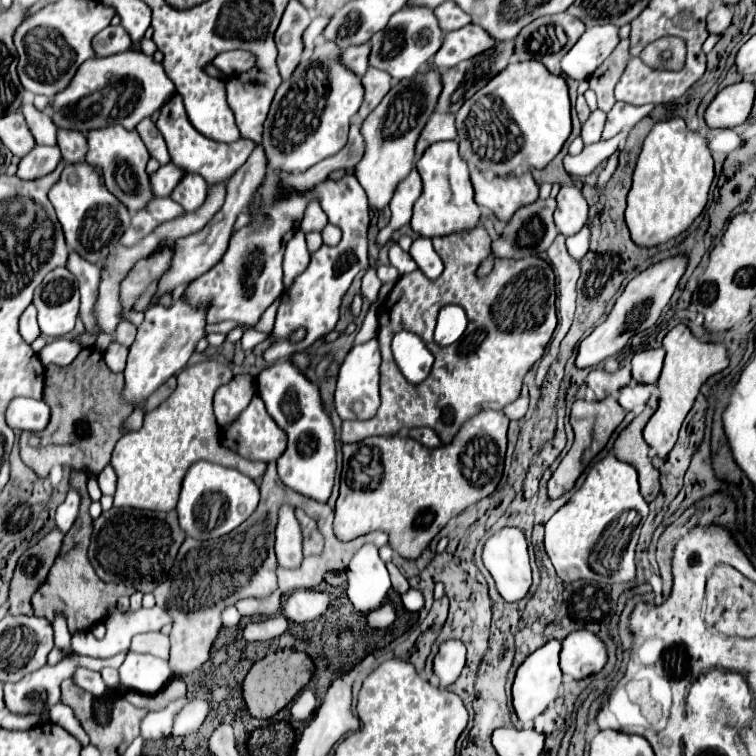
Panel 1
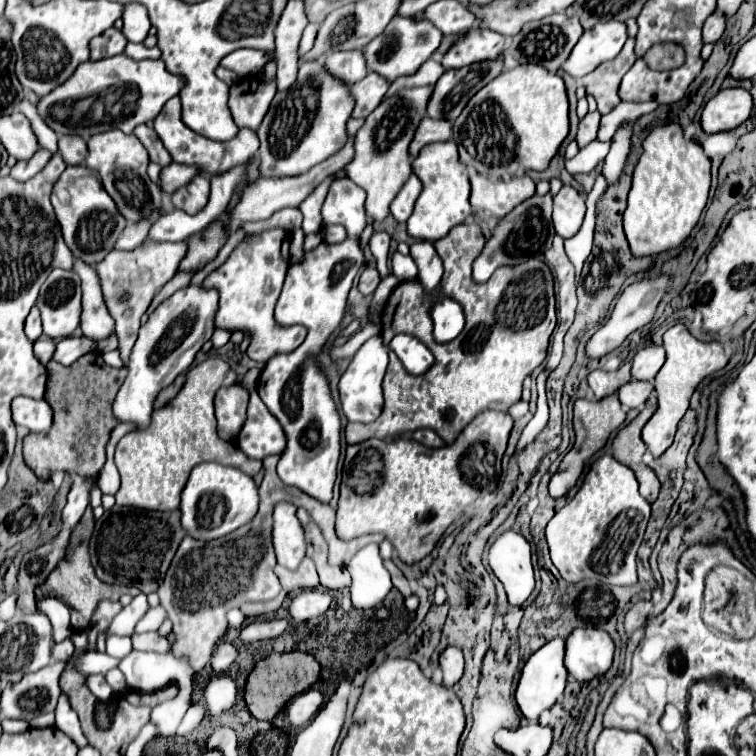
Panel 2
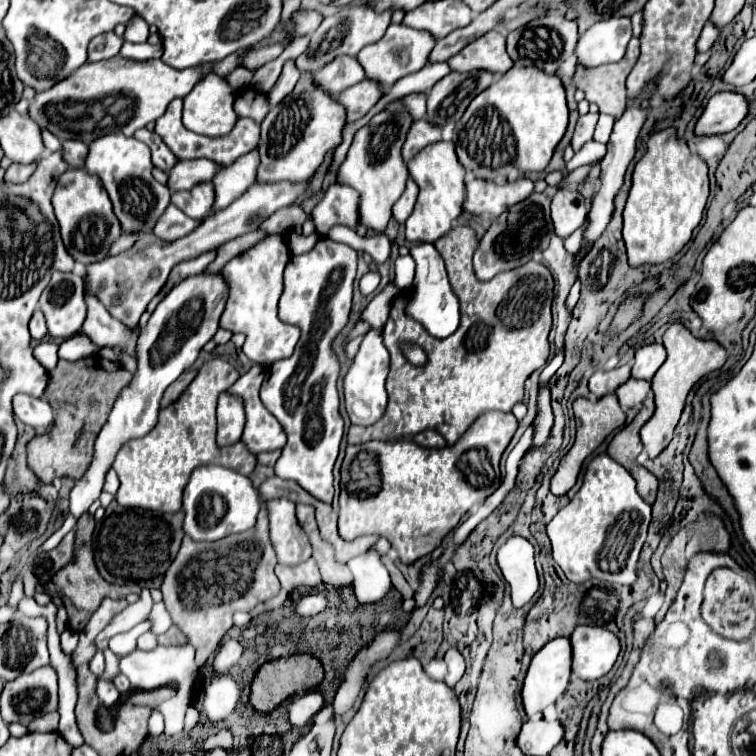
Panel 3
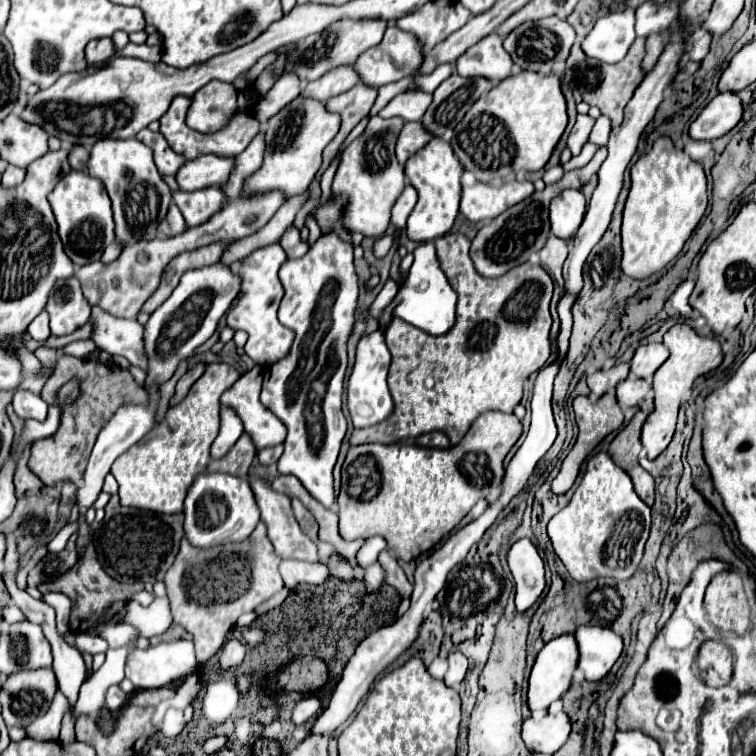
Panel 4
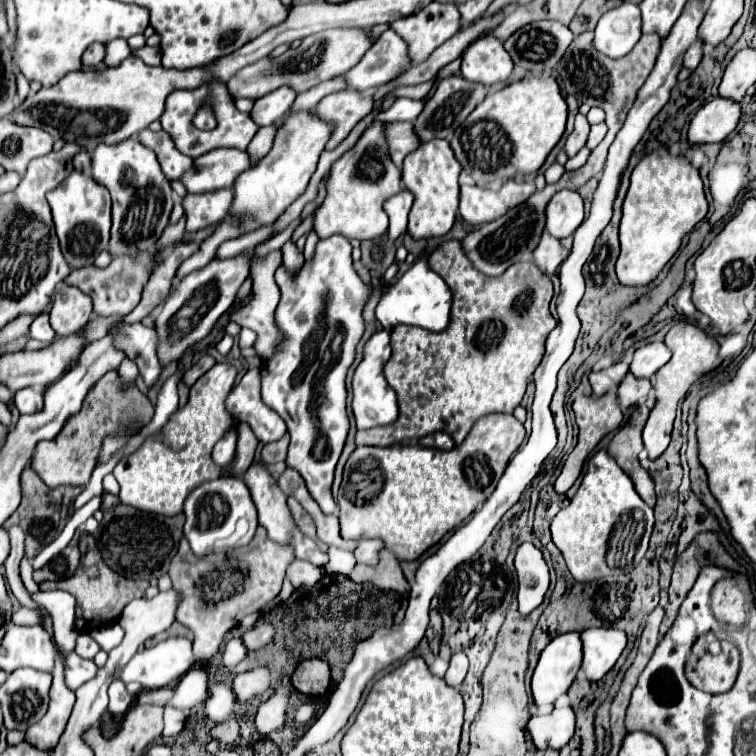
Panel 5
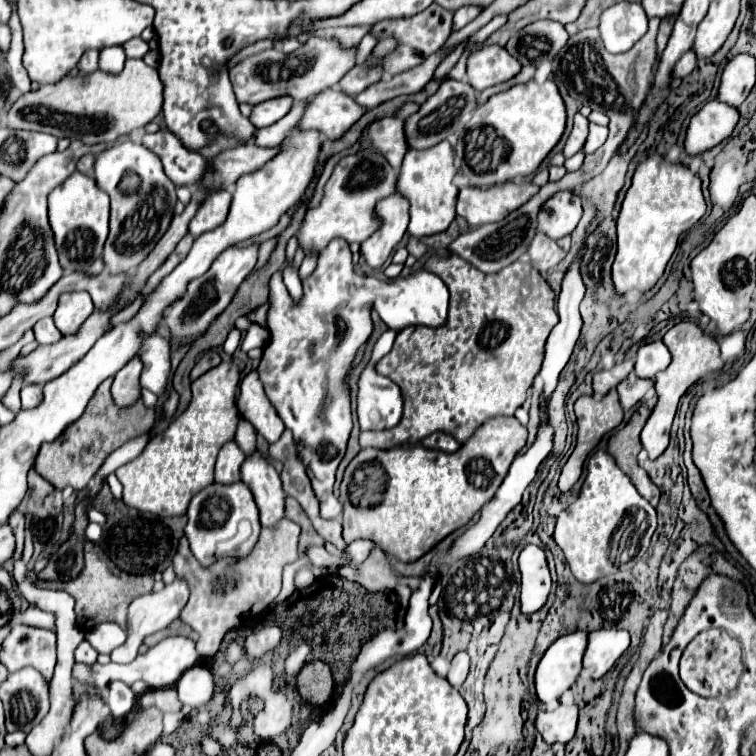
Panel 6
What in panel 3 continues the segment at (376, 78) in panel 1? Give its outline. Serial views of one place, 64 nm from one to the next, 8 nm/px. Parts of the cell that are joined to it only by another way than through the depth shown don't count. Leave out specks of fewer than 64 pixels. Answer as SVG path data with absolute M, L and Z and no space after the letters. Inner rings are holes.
M362 80L338 94L334 100L346 108L346 122L356 122L370 112L370 108L380 100L380 96L382 92L378 82Z

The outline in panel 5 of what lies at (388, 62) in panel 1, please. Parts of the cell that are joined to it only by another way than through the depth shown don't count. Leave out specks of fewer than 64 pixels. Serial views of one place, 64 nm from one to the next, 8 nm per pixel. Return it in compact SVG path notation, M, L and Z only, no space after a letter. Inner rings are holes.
M386 30L364 58L346 72L346 86L358 92L376 90L394 80L408 64L410 58L406 54L406 44L394 30Z

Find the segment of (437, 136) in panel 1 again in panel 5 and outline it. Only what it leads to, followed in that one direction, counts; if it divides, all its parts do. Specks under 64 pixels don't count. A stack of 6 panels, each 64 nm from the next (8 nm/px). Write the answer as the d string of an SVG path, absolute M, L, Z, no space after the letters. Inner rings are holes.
M384 122L384 136L392 162L402 168L404 156L418 148L418 142L414 142L412 122Z

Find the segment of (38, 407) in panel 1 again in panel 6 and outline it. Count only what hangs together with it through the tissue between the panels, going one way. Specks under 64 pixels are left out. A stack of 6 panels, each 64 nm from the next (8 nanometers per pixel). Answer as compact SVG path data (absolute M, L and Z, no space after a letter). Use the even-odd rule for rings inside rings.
M26 384L20 396L22 396L22 408L34 408L38 406L38 402L42 402L42 386Z

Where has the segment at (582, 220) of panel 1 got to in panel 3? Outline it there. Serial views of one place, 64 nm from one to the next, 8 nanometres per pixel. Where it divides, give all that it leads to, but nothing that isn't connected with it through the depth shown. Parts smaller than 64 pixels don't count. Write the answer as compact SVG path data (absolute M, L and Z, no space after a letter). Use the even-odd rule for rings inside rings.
M564 188L552 198L552 222L554 232L560 238L568 238L586 220L588 208L584 196L574 188Z

